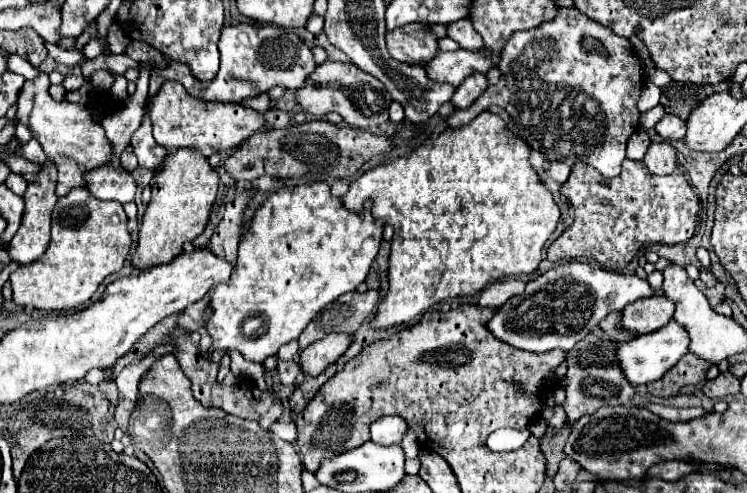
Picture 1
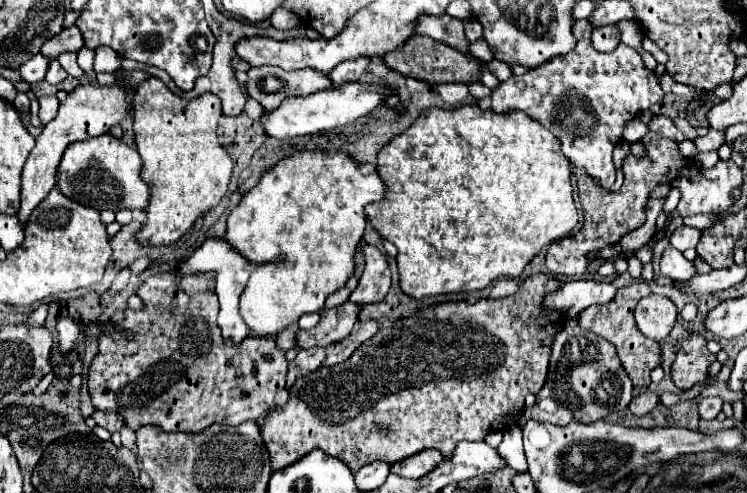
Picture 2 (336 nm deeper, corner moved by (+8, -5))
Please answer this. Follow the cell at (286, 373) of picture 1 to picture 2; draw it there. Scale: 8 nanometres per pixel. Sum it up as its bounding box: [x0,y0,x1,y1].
[296,348,326,372]

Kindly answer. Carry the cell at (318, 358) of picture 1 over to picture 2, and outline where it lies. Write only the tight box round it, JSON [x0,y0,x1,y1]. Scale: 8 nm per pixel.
[296,302,360,348]

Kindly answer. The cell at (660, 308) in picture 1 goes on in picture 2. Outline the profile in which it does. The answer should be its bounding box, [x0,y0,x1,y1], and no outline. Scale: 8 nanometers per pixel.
[636,294,678,342]

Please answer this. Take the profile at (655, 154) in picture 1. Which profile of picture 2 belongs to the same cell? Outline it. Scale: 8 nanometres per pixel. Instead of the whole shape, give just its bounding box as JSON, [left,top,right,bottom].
[648,114,686,142]

